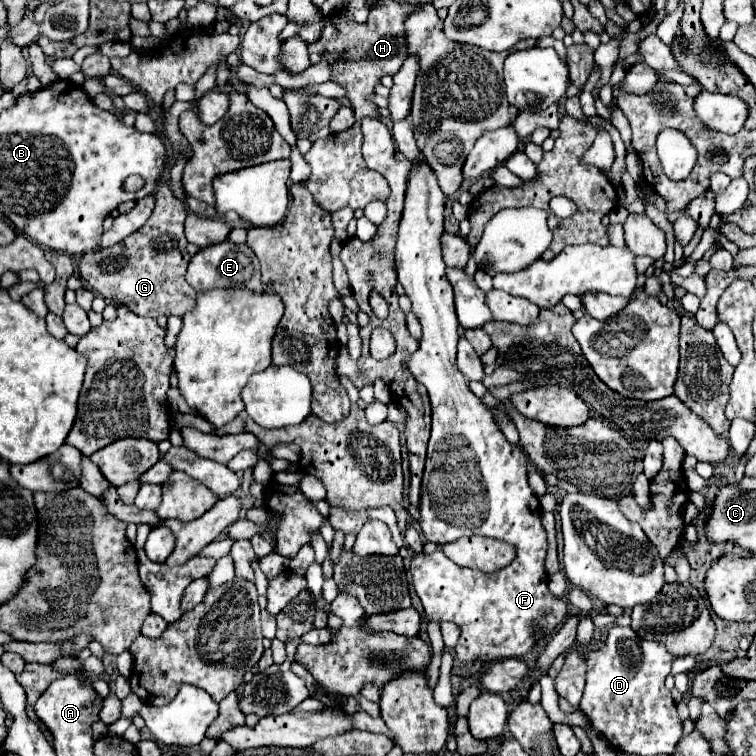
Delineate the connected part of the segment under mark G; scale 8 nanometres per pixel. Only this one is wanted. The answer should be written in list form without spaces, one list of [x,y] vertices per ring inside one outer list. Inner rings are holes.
[[[167,182],[159,184],[153,192],[155,208],[143,228],[127,236],[123,242],[111,248],[97,248],[83,254],[79,260],[79,274],[83,282],[101,294],[109,304],[127,306],[139,316],[183,316],[195,306],[197,292],[187,284],[185,272],[191,256],[187,254],[183,222],[187,216],[185,204],[181,204]]]

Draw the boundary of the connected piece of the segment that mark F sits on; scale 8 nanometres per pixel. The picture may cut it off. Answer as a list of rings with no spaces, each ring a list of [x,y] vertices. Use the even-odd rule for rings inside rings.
[[[423,156],[415,160],[407,178],[407,194],[405,194],[405,210],[399,226],[397,246],[395,246],[395,266],[399,282],[405,288],[413,308],[411,312],[419,318],[423,326],[423,336],[419,342],[419,350],[407,360],[411,374],[427,388],[433,412],[433,426],[427,450],[427,464],[423,474],[423,492],[421,492],[421,530],[429,542],[439,546],[449,544],[461,536],[487,536],[509,542],[515,546],[515,558],[509,566],[493,572],[483,574],[479,570],[469,570],[453,564],[443,552],[433,554],[419,554],[411,562],[413,574],[413,588],[423,602],[425,614],[429,620],[445,622],[451,620],[461,626],[461,638],[455,646],[455,654],[461,662],[481,660],[493,662],[503,658],[519,658],[527,654],[535,646],[531,624],[539,622],[545,634],[551,634],[561,620],[567,616],[567,604],[561,598],[551,596],[547,590],[547,574],[543,568],[545,552],[547,552],[547,534],[541,526],[541,506],[537,496],[527,484],[527,456],[519,446],[507,442],[503,432],[493,422],[493,414],[489,408],[477,398],[469,386],[465,376],[459,372],[455,364],[457,354],[457,340],[459,340],[459,320],[455,314],[455,300],[453,300],[453,286],[445,274],[445,262],[441,254],[441,234],[443,230],[443,216],[445,212],[445,194],[437,184],[437,176],[427,164]],[[463,522],[481,522],[475,528],[467,528]]]

